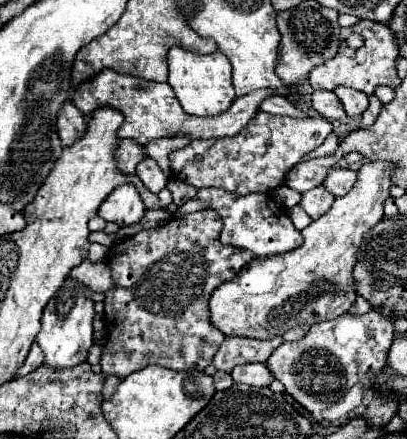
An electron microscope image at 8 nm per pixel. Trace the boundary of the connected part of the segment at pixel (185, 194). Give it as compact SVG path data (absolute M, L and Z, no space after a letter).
M171 178L171 180L169 180L167 188L169 188L169 190L171 190L171 194L173 194L173 204L175 204L175 208L183 206L187 200L195 198L195 194L197 194L197 192L195 192L197 188L187 186L187 184L181 184L181 182L179 182L179 180L175 180L175 178Z

